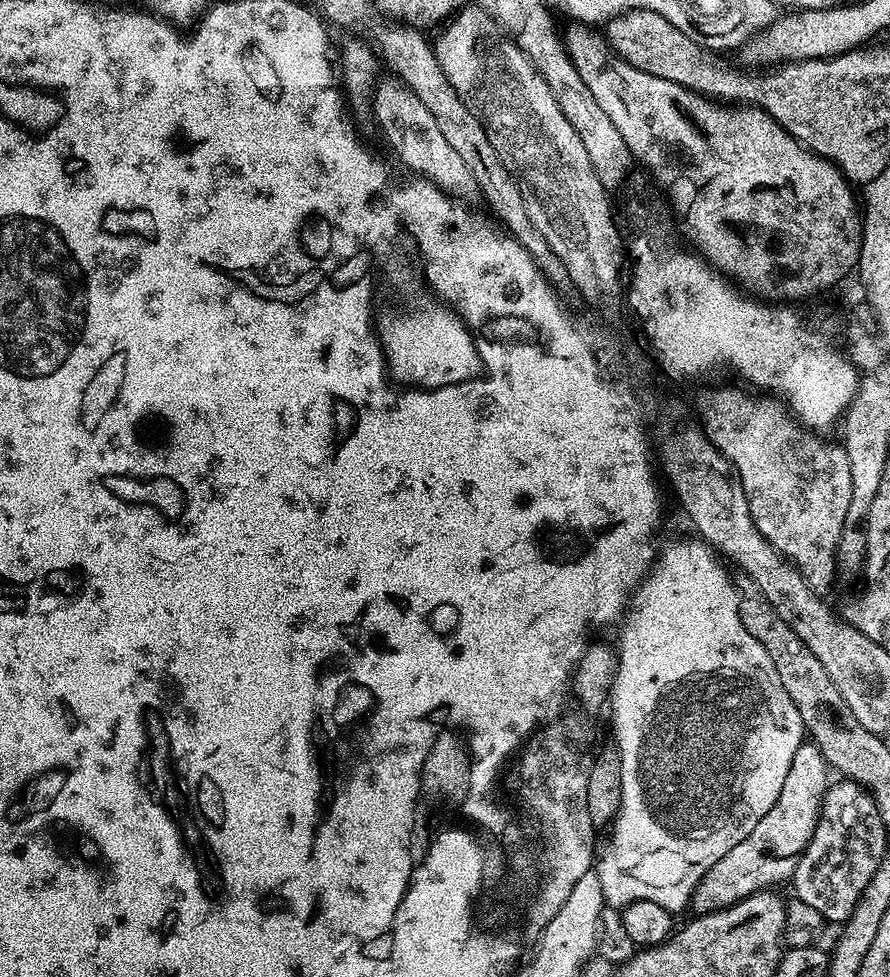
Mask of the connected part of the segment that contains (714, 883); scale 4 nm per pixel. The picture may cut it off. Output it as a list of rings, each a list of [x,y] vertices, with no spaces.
[[[805,742],[798,746],[798,750],[794,750],[794,762],[790,762],[790,774],[786,774],[786,782],[782,782],[782,794],[778,802],[770,806],[758,826],[754,826],[754,830],[750,830],[750,834],[746,834],[738,846],[722,854],[722,858],[718,858],[718,862],[706,870],[693,890],[690,904],[693,909],[696,907],[696,916],[729,908],[747,896],[776,886],[772,884],[791,881],[796,862],[806,850],[820,817],[820,807],[830,787],[828,775],[829,766],[816,744]]]

